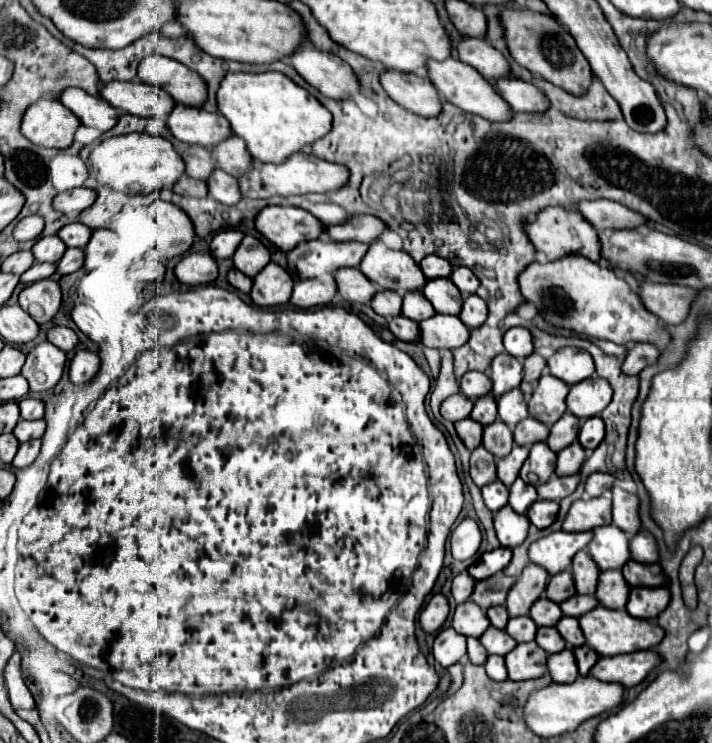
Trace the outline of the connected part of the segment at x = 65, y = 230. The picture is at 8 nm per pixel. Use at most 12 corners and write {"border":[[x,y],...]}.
{"border":[[70,223],[58,231],[68,247],[86,245],[90,227]]}

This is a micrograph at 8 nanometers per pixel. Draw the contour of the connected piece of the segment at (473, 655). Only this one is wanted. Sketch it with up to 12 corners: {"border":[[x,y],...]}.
{"border":[[468,637],[468,659],[474,665],[486,663],[486,649]]}

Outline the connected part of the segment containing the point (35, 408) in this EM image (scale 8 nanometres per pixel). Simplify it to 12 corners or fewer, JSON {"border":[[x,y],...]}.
{"border":[[26,397],[20,405],[20,417],[34,421],[42,419],[44,403]]}

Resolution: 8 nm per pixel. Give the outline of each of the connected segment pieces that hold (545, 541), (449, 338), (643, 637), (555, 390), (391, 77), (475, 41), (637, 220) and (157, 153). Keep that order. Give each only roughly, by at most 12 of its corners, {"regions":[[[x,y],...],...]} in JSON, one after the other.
{"regions":[[[556,531],[528,549],[550,575],[566,571],[592,533]],[[456,315],[418,323],[418,343],[436,349],[464,345],[470,331]],[[602,605],[580,617],[598,655],[652,649],[664,637],[654,621]],[[544,371],[528,401],[548,427],[566,411],[568,385]],[[386,69],[380,85],[392,101],[434,117],[442,101],[428,77]],[[462,37],[458,59],[494,81],[508,61],[486,39]],[[608,199],[578,201],[596,229],[644,225],[646,217]],[[128,133],[92,149],[100,185],[170,189],[184,161],[164,137]]]}

